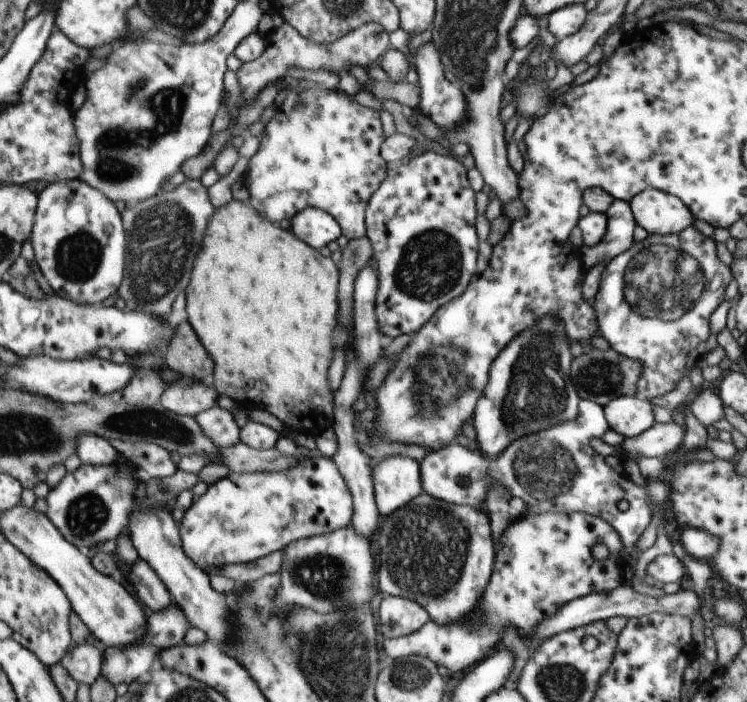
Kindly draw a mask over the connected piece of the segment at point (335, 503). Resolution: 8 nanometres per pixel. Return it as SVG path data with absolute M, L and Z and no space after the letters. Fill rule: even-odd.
M316 450L304 452L301 463L275 472L229 473L207 486L205 493L185 511L180 526L185 554L197 566L223 569L225 565L245 564L269 553L281 551L293 541L324 535L345 528L353 520L353 497L336 463Z

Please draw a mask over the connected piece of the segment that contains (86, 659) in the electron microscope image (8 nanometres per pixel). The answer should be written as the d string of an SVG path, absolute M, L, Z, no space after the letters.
M88 644L74 646L64 656L61 663L69 669L78 683L92 685L102 674L105 654L105 650L99 650L97 646Z

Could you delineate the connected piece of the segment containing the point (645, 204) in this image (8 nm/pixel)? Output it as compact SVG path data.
M651 187L637 193L628 205L636 224L649 235L680 233L695 219L680 198Z

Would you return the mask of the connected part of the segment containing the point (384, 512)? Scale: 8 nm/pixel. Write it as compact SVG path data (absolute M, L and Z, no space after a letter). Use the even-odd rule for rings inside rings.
M389 456L381 462L373 463L375 466L371 470L372 485L376 495L377 510L380 510L381 516L389 516L399 506L407 505L409 501L422 492L418 461L407 457Z

